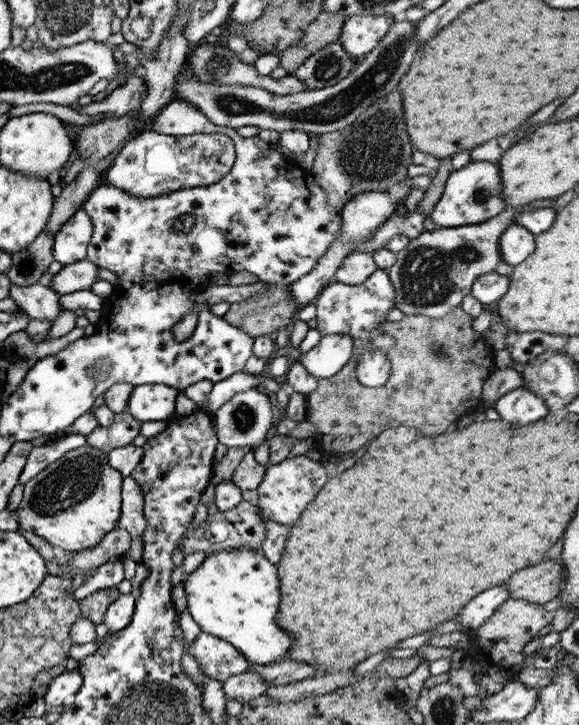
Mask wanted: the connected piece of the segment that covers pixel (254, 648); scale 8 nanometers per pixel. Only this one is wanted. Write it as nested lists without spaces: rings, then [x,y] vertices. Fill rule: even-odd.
[[[248,548],[236,551],[218,552],[206,557],[203,564],[190,573],[183,583],[188,612],[198,623],[202,632],[226,640],[236,647],[248,660],[248,664],[272,664],[282,661],[292,646],[292,637],[278,625],[278,606],[280,606],[280,577],[277,566],[271,564],[262,553]]]

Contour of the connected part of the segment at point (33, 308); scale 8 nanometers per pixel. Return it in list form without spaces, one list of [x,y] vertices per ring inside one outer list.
[[[11,282],[9,297],[29,315],[30,320],[46,320],[52,324],[63,310],[58,301],[61,296],[41,283],[18,286]]]

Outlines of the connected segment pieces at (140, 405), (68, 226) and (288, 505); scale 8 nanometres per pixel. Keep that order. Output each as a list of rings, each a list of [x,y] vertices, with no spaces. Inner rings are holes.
[[[166,384],[138,385],[128,398],[126,411],[142,423],[167,420],[176,415],[176,398],[180,393]]]
[[[84,208],[78,210],[56,233],[53,257],[67,265],[86,259],[87,248],[93,234],[93,223]]]
[[[293,456],[279,464],[270,465],[264,473],[262,483],[256,490],[260,497],[256,504],[267,518],[289,527],[298,520],[306,506],[322,491],[328,480],[324,465],[304,456]]]

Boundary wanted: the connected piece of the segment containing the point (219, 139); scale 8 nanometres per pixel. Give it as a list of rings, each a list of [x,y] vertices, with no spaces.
[[[154,130],[126,141],[101,181],[136,197],[156,197],[182,188],[205,187],[222,180],[235,160],[234,141],[220,133],[170,136]]]

